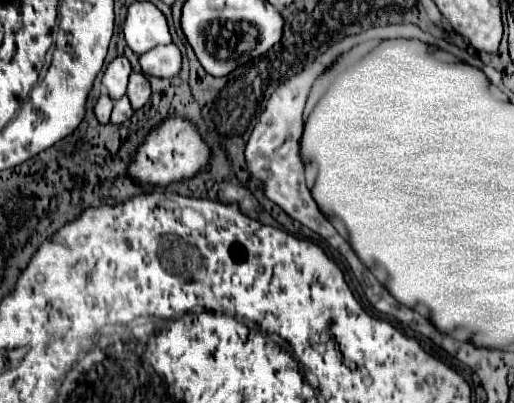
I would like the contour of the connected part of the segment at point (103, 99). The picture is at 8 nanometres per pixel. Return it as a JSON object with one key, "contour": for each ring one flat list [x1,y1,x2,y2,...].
{"contour":[[103,93,95,105,95,115,101,123,109,123,109,115,111,115,111,109,113,109,113,101,111,97,107,97,107,93]]}

